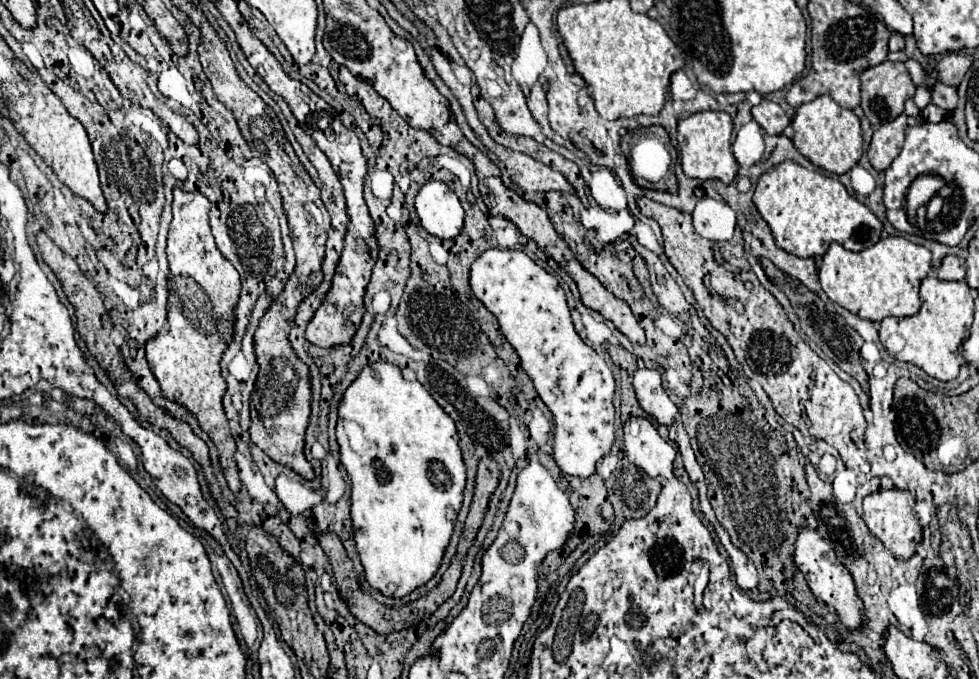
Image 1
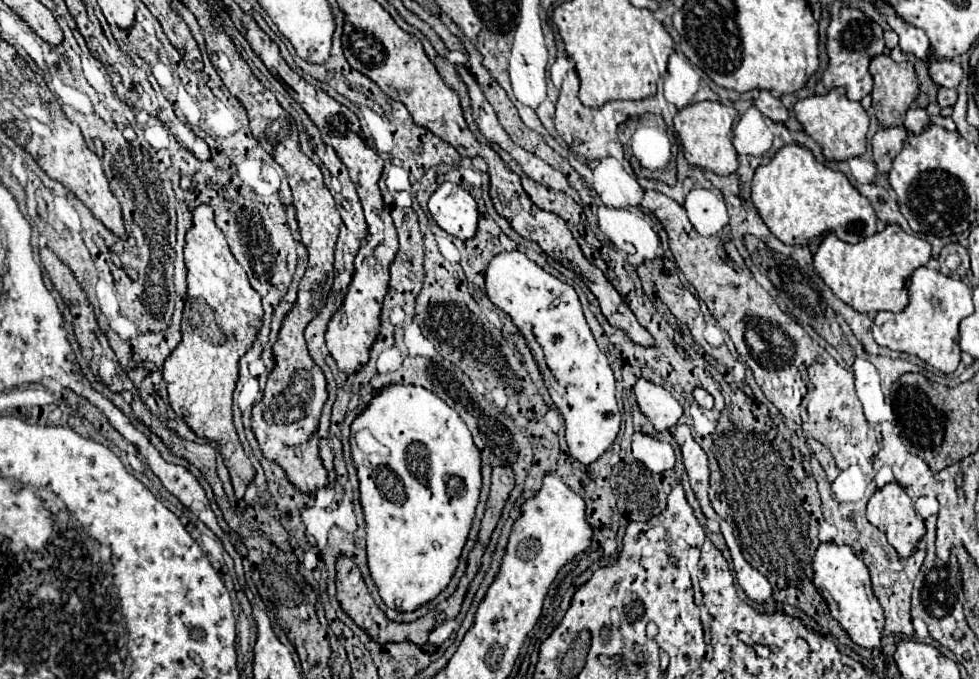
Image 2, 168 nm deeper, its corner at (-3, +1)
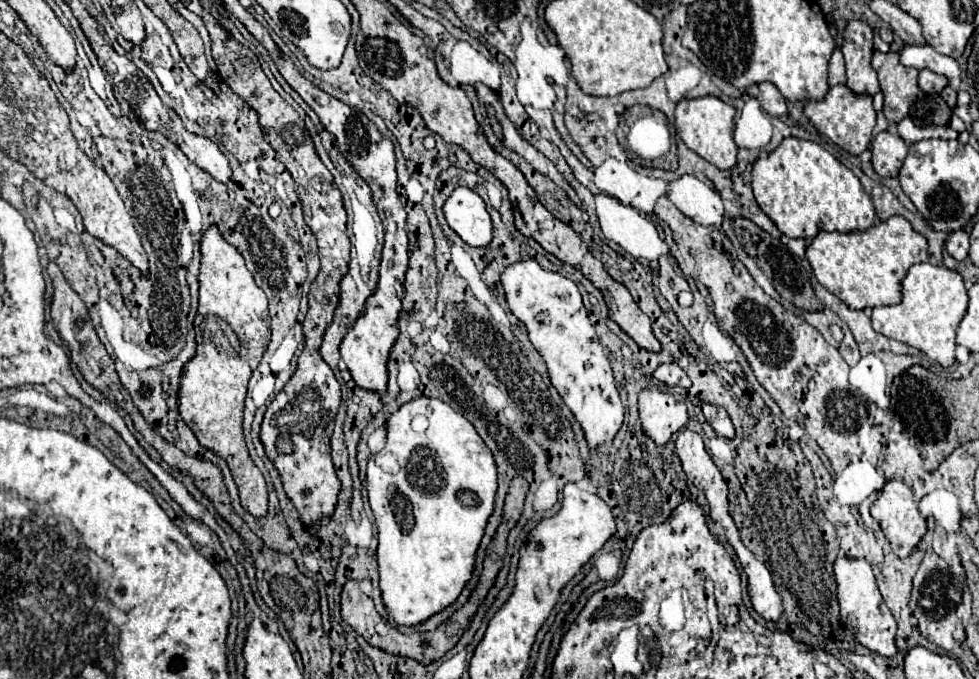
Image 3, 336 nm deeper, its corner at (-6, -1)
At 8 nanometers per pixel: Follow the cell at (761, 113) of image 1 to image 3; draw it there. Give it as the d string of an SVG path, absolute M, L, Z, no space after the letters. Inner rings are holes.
M758 83L758 95L756 95L758 103L774 117L782 117L788 115L788 107L786 107L786 99L780 95L780 91L772 85L772 83Z

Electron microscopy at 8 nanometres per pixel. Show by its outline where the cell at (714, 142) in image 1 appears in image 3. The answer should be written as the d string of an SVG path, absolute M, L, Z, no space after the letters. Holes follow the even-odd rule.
M714 95L682 99L676 105L676 129L682 141L700 157L710 161L718 169L730 169L736 165L736 153L738 153L738 147L734 143L734 115L736 109Z

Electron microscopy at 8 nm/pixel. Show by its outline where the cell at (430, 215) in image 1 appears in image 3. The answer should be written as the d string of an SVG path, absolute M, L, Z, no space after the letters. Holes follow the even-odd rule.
M468 187L452 191L444 205L448 225L460 235L460 239L472 247L488 247L492 241L492 219L486 211L486 203L478 193Z

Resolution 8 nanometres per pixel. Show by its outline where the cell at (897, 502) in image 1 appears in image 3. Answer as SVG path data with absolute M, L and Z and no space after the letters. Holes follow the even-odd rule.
M892 479L892 481L888 481L888 483L884 485L884 489L878 493L878 499L874 501L874 505L872 505L870 511L872 511L872 517L880 523L880 527L882 527L882 531L884 531L886 539L890 541L892 551L894 551L900 559L908 557L908 555L916 549L918 541L920 541L920 539L924 537L924 533L926 533L926 519L920 517L920 511L918 511L918 503L916 503L916 499L914 499L914 493L912 493L912 489L910 489L906 483L902 483L900 479Z

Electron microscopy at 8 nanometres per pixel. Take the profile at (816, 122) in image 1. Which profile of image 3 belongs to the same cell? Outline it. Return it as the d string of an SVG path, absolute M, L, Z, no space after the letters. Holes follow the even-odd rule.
M834 85L828 89L824 101L808 101L804 105L804 115L820 133L828 135L836 145L846 149L850 155L860 155L870 147L872 129L876 125L872 95L858 95L846 85Z

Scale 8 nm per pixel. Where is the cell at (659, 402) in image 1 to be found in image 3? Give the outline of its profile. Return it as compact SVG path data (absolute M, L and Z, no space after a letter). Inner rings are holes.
M640 391L638 409L642 431L658 445L666 445L670 437L688 423L686 405L662 391Z

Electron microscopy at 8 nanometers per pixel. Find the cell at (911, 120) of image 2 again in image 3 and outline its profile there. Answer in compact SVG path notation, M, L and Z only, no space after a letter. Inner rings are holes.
M906 117L898 123L898 133L906 143L916 143L916 141L922 141L922 139L932 139L932 137L958 139L958 133L952 127L938 127L938 125L918 127L918 125L912 123L910 117Z

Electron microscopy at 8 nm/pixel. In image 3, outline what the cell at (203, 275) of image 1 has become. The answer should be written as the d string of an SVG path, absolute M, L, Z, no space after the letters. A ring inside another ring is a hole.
M210 227L200 243L202 253L202 265L200 265L200 307L198 317L194 321L198 351L194 359L190 359L184 367L182 381L180 381L180 415L186 421L186 425L194 431L200 445L204 449L214 451L218 457L222 457L240 491L242 507L254 515L262 517L268 511L268 489L266 481L260 473L260 469L254 465L254 461L248 455L248 447L242 433L242 411L244 411L244 399L246 389L252 371L258 367L266 345L270 343L270 315L268 315L268 299L264 291L254 283L254 277L244 265L244 257L234 249L230 243L226 243L216 227Z

